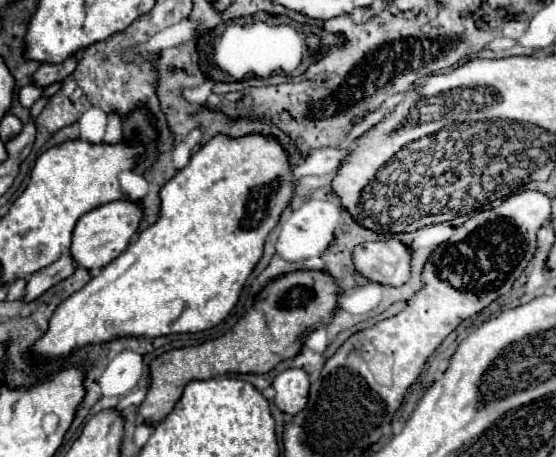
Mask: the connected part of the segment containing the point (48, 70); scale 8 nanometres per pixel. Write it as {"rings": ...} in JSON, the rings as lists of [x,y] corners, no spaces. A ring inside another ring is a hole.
{"rings":[[[76,55],[68,57],[64,63],[42,63],[40,69],[34,73],[34,85],[48,87],[54,81],[64,81],[66,77],[72,75],[78,59]]]}

